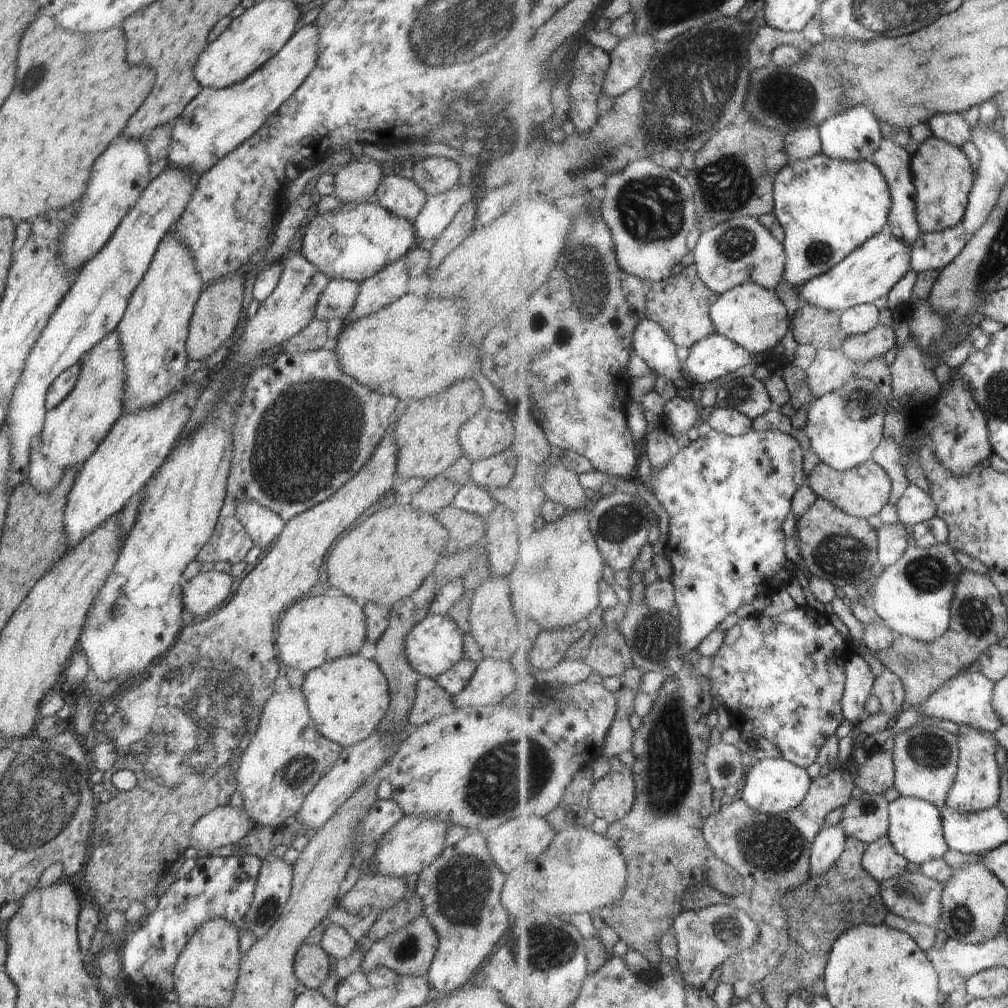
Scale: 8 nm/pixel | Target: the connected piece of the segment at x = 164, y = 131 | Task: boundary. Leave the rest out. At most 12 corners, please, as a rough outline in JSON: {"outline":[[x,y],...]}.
{"outline":[[174,121],[142,138],[150,181],[168,166],[168,144]]}

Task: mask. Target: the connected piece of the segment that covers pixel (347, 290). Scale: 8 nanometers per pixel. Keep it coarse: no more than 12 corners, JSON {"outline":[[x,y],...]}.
{"outline":[[330,280],[318,298],[315,316],[345,322],[360,282]]}

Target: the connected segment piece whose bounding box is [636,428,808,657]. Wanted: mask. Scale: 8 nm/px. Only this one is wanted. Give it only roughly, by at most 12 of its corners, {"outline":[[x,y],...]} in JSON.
{"outline":[[713,429],[636,479],[671,517],[686,657],[797,578],[794,433]]}

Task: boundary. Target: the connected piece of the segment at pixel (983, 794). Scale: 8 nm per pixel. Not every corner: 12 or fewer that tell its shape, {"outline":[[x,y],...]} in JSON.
{"outline":[[960,726],[958,778],[947,806],[987,811],[1001,801],[993,732]]}

